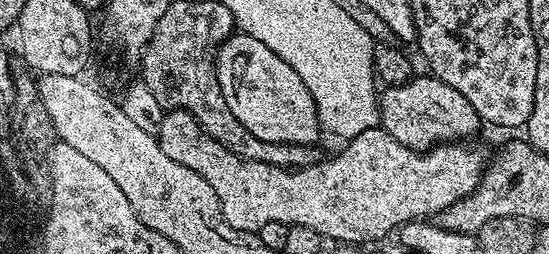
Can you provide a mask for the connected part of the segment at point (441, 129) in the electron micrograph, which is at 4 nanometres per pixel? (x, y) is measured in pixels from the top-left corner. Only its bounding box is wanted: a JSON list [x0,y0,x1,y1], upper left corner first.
[378,74,484,152]

